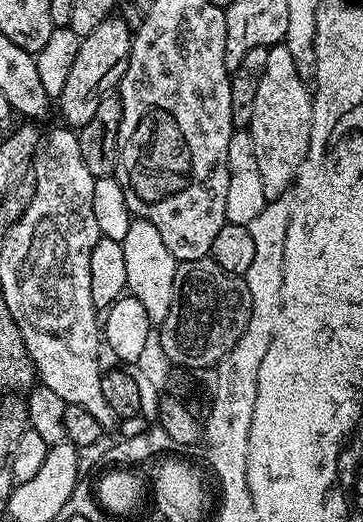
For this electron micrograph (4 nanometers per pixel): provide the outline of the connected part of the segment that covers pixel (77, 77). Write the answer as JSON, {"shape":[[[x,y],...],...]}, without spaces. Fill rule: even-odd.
{"shape":[[[113,16],[102,20],[102,24],[94,28],[94,32],[80,39],[78,57],[70,67],[70,76],[58,99],[60,114],[68,121],[65,123],[69,127],[85,126],[94,117],[98,104],[102,104],[102,100],[119,87],[130,60],[133,33],[133,27],[128,27],[126,19]]]}

